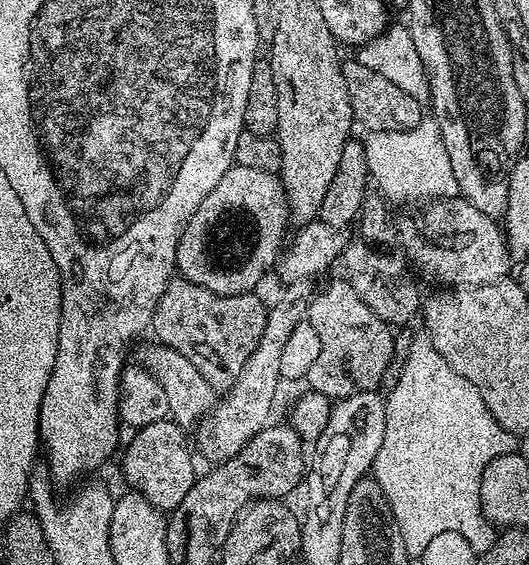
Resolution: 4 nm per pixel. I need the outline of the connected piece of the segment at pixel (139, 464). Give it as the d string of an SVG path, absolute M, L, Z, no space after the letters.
M169 418L155 420L155 424L142 426L134 434L137 435L130 440L125 450L121 470L136 493L142 494L157 510L171 512L180 504L183 496L191 492L193 483L199 477L199 470L193 467L194 451L190 439L188 442L185 439L186 431Z

